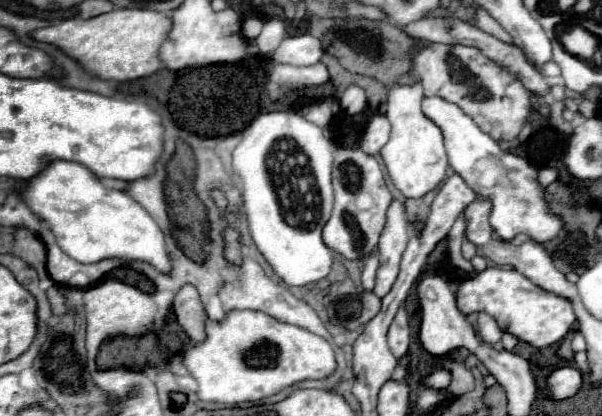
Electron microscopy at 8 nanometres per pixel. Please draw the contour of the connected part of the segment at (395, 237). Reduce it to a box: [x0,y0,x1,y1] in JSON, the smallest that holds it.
[375,200,411,298]

